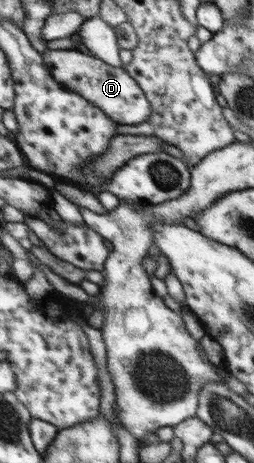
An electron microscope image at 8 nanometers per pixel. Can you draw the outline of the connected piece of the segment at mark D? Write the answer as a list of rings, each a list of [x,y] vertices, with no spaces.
[[[46,50],[42,54],[45,64],[52,69],[53,79],[71,92],[85,97],[91,104],[101,108],[119,124],[133,125],[147,122],[152,113],[149,101],[136,81],[122,68],[113,67],[91,54],[75,50]]]

